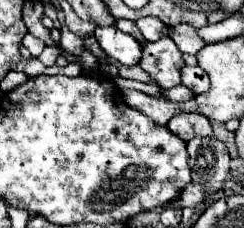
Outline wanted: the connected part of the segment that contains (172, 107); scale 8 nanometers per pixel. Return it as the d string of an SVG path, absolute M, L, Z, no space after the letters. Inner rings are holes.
M123 89L121 91L121 97L128 107L144 113L156 125L162 125L162 127L178 111L184 111L186 109L186 112L198 112L198 106L194 99L185 102L160 101L160 99L154 99L154 97L150 97L150 95L134 89Z

